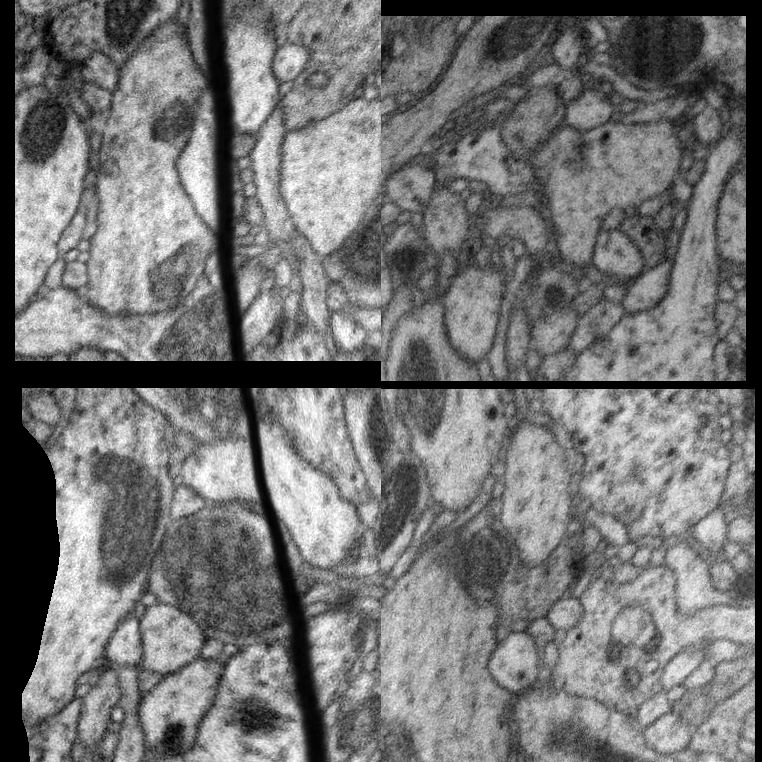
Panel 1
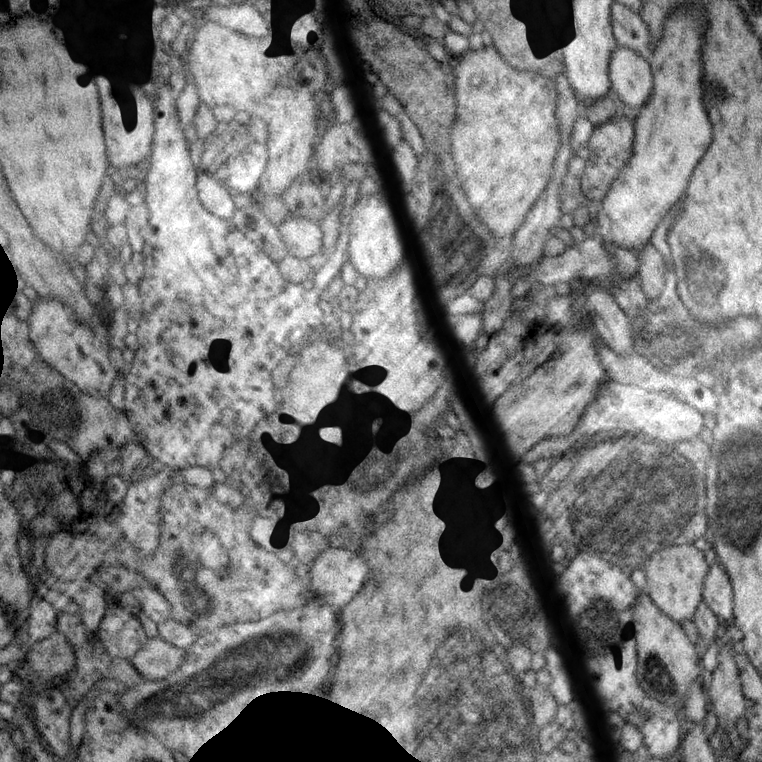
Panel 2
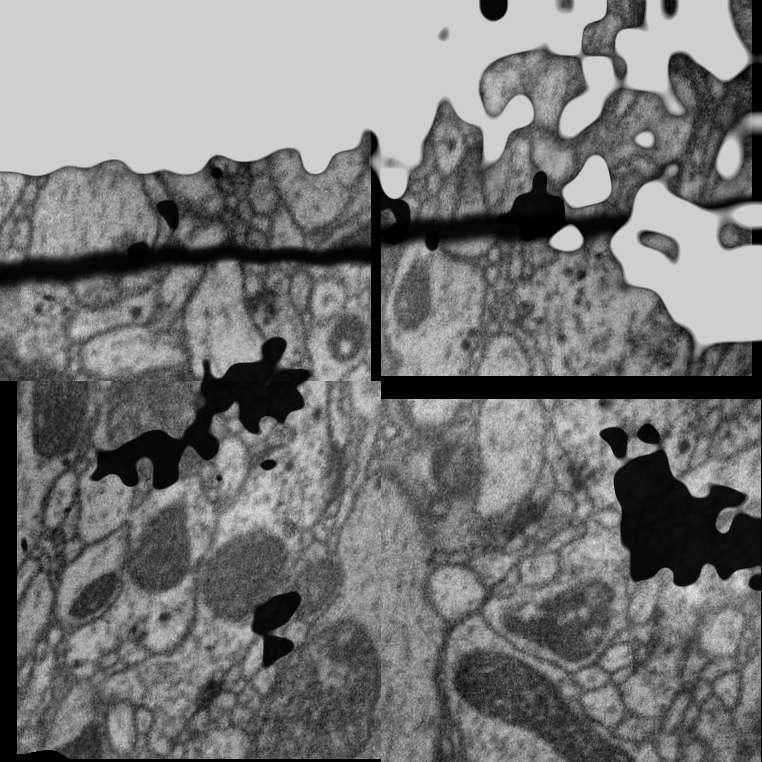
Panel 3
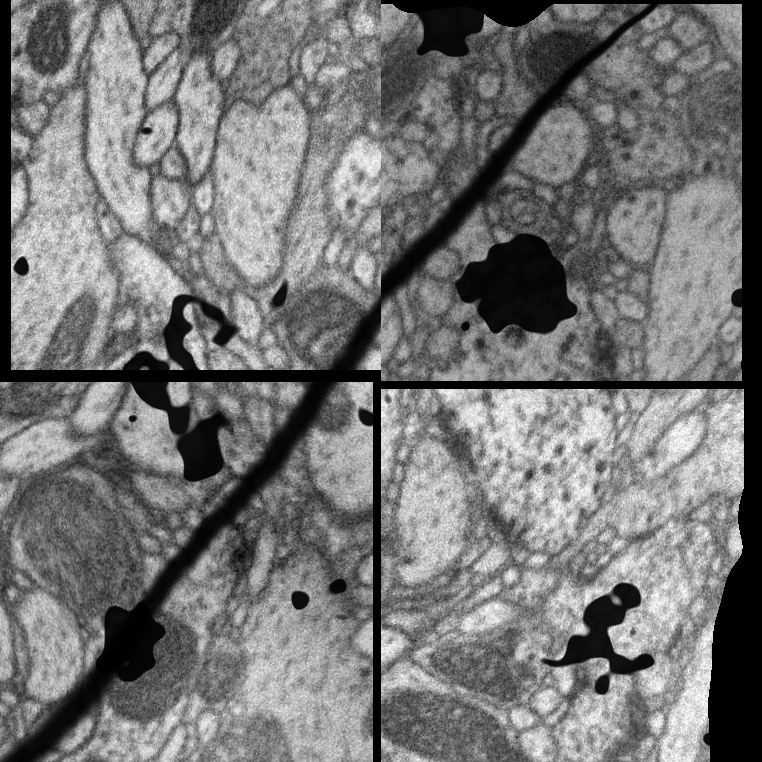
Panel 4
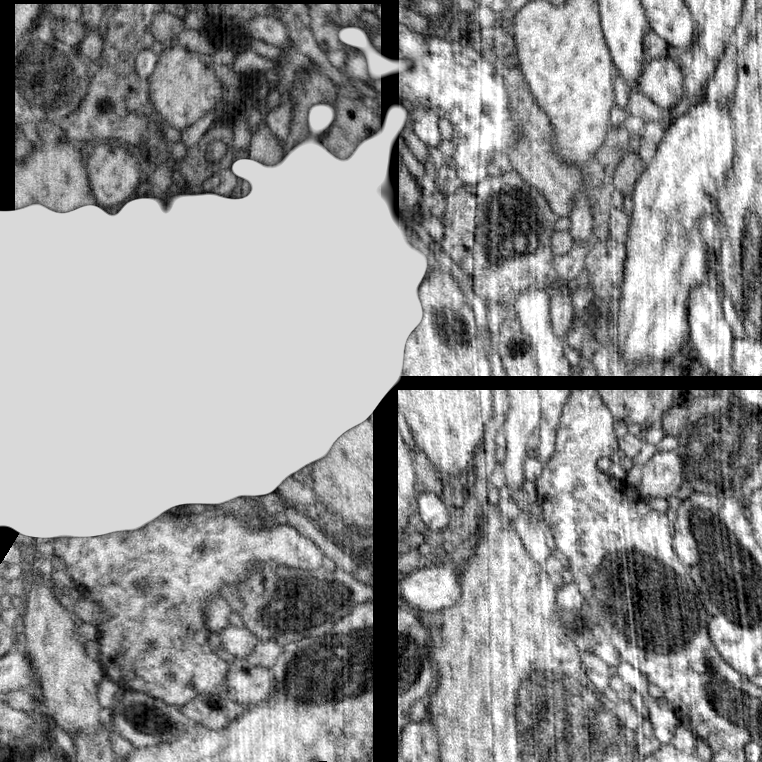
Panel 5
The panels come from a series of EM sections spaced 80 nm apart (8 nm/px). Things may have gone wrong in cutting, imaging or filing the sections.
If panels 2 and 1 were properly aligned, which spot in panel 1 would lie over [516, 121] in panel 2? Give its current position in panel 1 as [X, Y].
[320, 159]

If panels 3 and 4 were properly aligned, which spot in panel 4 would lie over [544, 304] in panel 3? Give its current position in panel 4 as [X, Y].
[465, 394]

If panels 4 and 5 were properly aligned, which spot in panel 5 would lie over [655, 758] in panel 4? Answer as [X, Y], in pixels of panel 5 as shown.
[95, 685]

